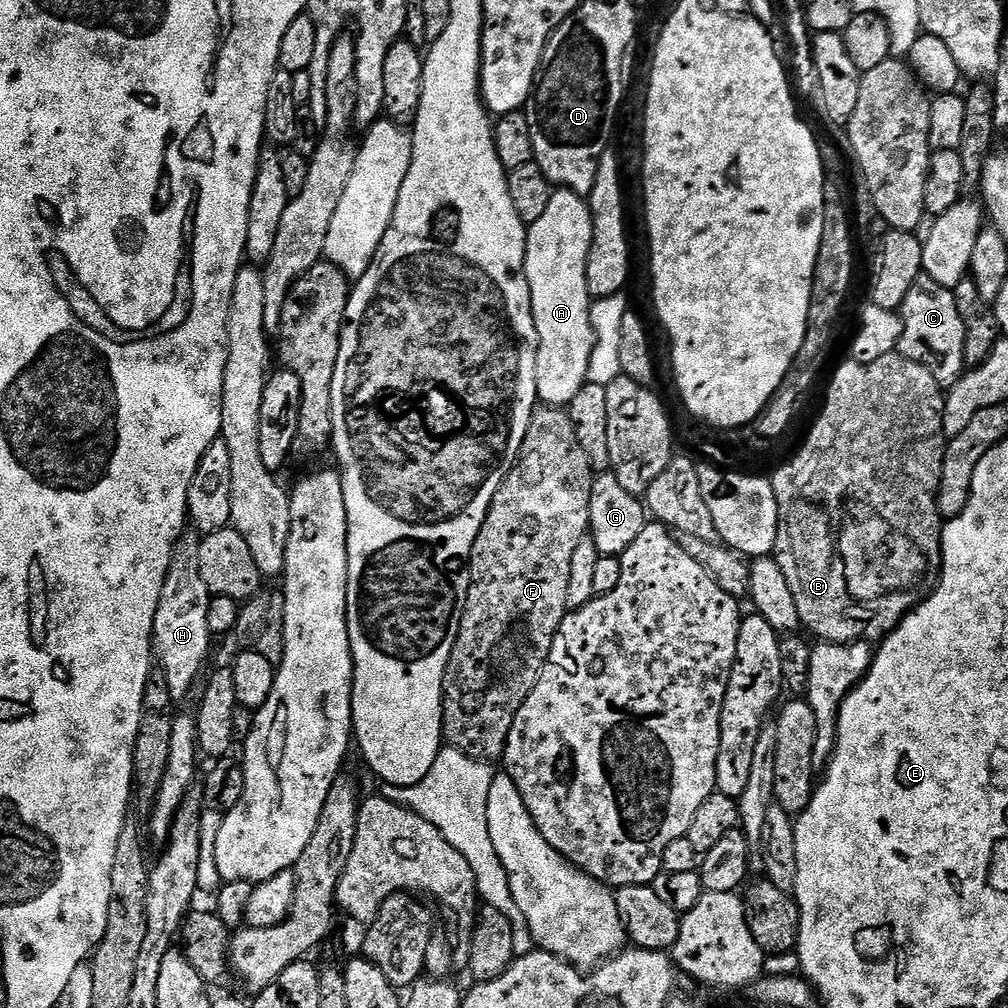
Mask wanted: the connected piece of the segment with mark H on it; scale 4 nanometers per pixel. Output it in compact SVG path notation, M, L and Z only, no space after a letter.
M177 547L152 623L154 652L158 657L158 668L164 671L162 684L173 701L182 699L191 690L192 683L208 656L210 637L206 626L206 610L209 599L207 588L198 574L195 551L191 547Z

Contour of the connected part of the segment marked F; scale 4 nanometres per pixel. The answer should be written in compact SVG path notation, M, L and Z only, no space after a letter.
M551 406L537 407L528 423L526 438L518 445L518 452L520 457L516 465L507 469L494 494L466 564L468 592L466 588L462 596L458 613L460 627L456 630L456 641L444 675L443 739L447 747L457 748L472 759L485 762L496 762L503 757L510 726L534 690L536 677L548 659L552 640L569 611L566 590L570 560L577 541L589 531L594 473L578 444L567 411Z

